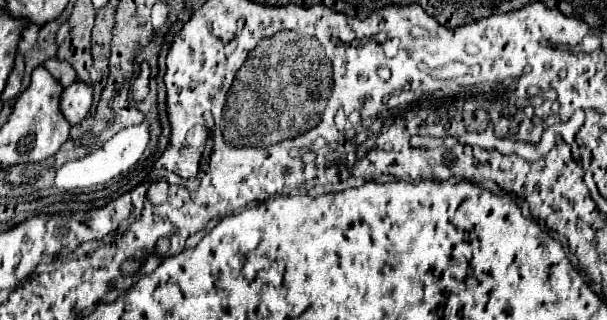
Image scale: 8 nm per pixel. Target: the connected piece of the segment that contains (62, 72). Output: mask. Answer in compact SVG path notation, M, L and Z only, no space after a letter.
M48 59L44 61L44 67L52 73L52 77L62 85L68 87L76 81L76 71L72 69L72 65L68 65L66 61L58 61L58 59Z

